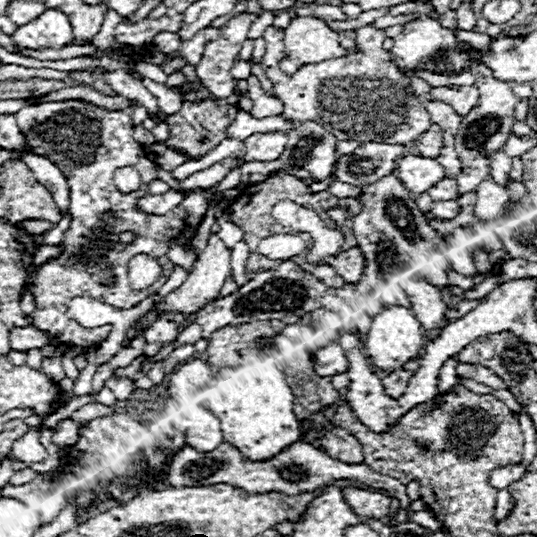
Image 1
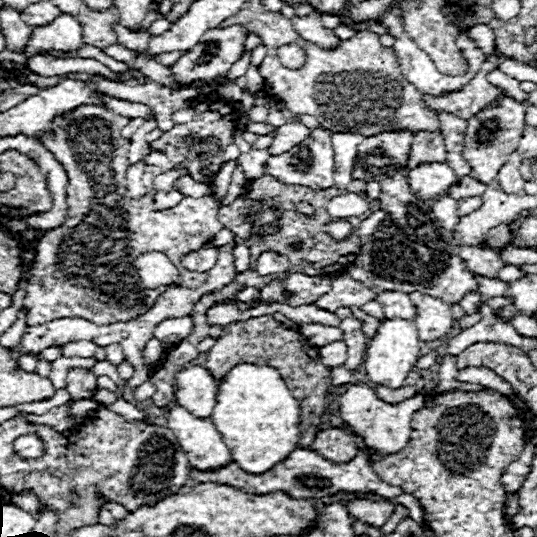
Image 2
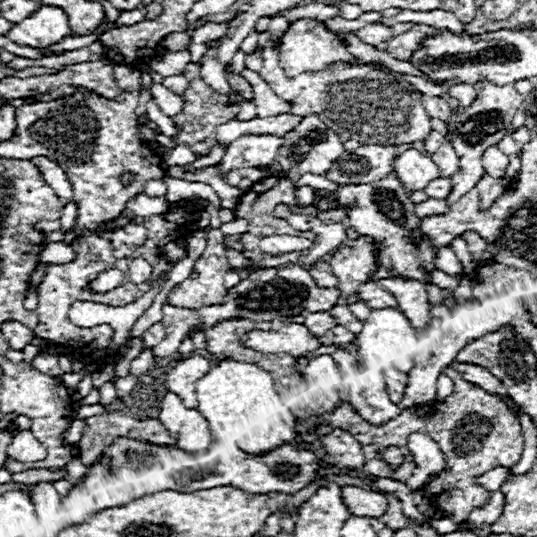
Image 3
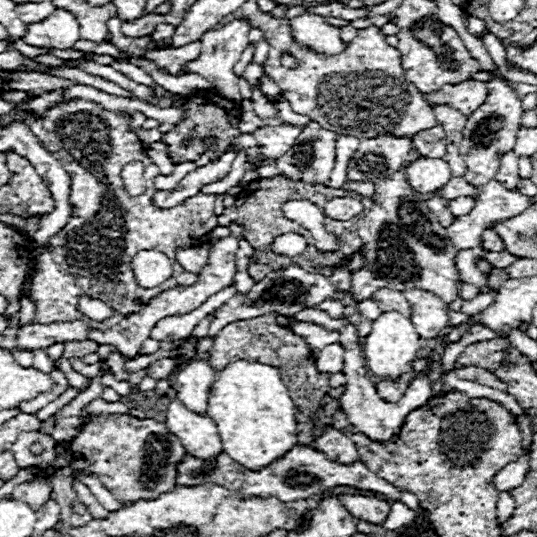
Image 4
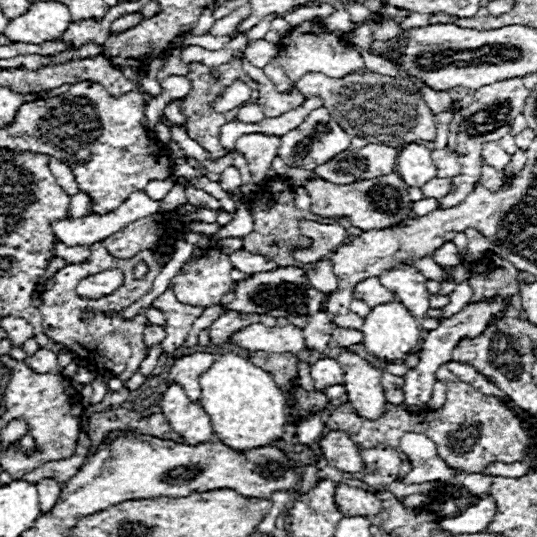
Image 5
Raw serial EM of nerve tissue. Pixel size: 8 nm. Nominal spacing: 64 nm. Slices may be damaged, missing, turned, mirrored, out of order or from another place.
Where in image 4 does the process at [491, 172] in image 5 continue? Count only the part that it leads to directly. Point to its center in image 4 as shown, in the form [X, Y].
[494, 203]

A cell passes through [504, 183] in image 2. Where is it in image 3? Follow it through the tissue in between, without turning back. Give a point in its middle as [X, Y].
[496, 164]

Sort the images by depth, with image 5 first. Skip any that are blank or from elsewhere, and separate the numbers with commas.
5, 3, 1, 4, 2

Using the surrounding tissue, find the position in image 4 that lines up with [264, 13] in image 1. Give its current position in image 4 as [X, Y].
[268, 10]

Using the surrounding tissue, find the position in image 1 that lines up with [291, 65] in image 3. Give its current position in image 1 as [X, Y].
[291, 66]

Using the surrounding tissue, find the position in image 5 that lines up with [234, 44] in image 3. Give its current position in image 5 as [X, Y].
[238, 42]

